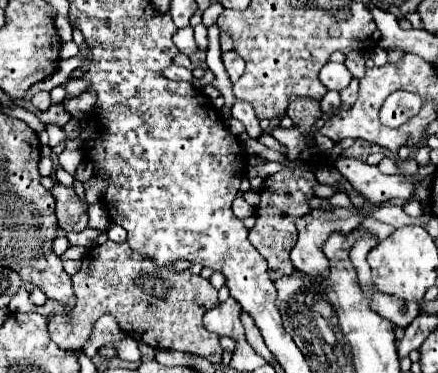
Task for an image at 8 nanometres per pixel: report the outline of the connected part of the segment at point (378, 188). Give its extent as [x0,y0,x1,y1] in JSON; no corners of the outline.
[335,157,419,207]

